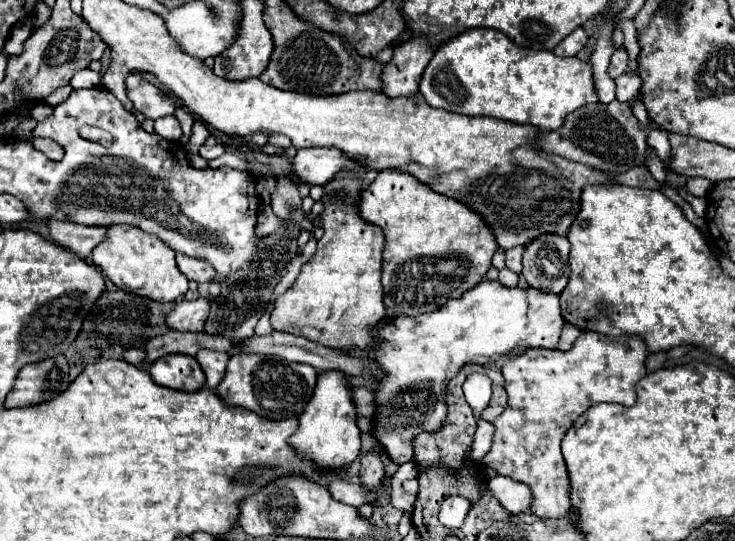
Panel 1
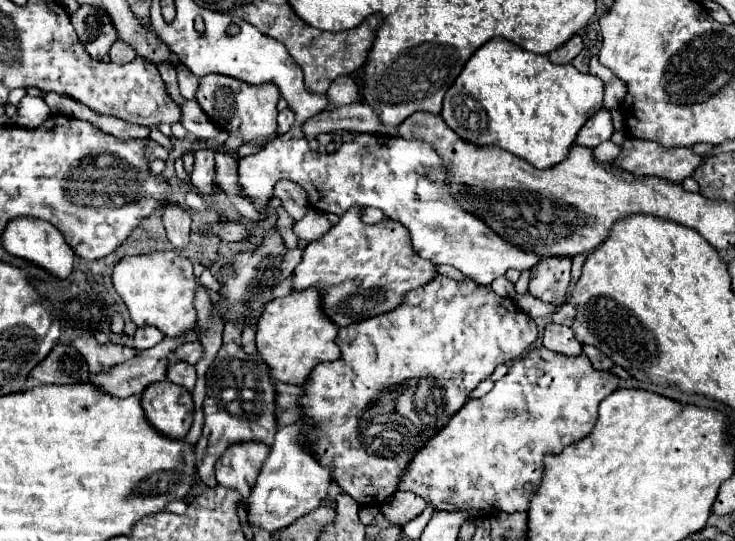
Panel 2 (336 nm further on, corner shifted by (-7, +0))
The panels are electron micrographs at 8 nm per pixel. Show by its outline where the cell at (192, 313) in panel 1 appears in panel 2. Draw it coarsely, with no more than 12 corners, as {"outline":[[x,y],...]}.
{"outline":[[138,327],[136,349],[150,349],[164,339],[156,327]]}

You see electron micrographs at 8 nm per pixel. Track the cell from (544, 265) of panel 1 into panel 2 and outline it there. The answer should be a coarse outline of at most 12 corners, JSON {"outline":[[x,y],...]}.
{"outline":[[570,257],[540,259],[530,269],[530,295],[562,305]]}

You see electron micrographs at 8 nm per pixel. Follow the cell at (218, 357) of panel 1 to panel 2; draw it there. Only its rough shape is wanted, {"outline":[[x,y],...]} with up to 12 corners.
{"outline":[[184,361],[168,367],[168,381],[192,391],[194,365]]}

